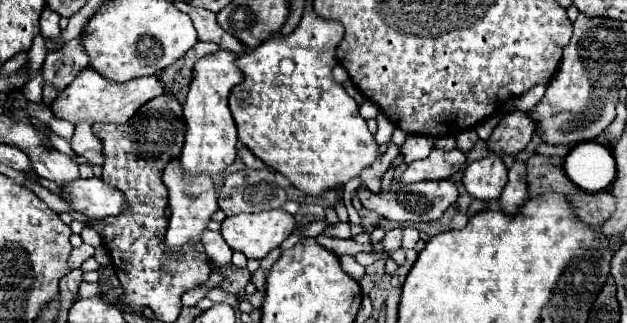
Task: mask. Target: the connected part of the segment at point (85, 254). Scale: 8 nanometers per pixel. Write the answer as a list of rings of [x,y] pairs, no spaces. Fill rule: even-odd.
[[[83,244],[83,246],[79,246],[79,248],[73,248],[73,250],[71,250],[67,264],[69,264],[69,268],[79,268],[79,266],[81,266],[87,258],[91,258],[93,254],[95,254],[95,250],[93,250],[91,246]]]

